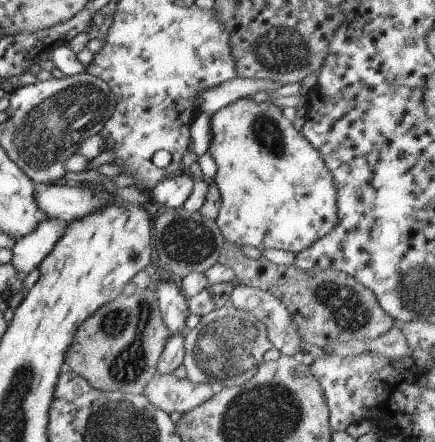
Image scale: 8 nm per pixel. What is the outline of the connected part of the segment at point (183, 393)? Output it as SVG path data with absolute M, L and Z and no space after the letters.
M173 374L158 375L146 383L141 393L158 409L169 413L186 413L212 397L209 384L197 384L187 377L178 379Z

